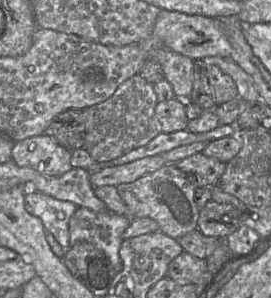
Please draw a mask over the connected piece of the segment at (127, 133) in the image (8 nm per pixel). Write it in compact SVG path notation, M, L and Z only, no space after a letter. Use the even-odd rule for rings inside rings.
M139 74L128 78L107 100L82 109L85 125L83 148L95 162L105 162L146 145L161 133L155 117L157 103L153 84Z

